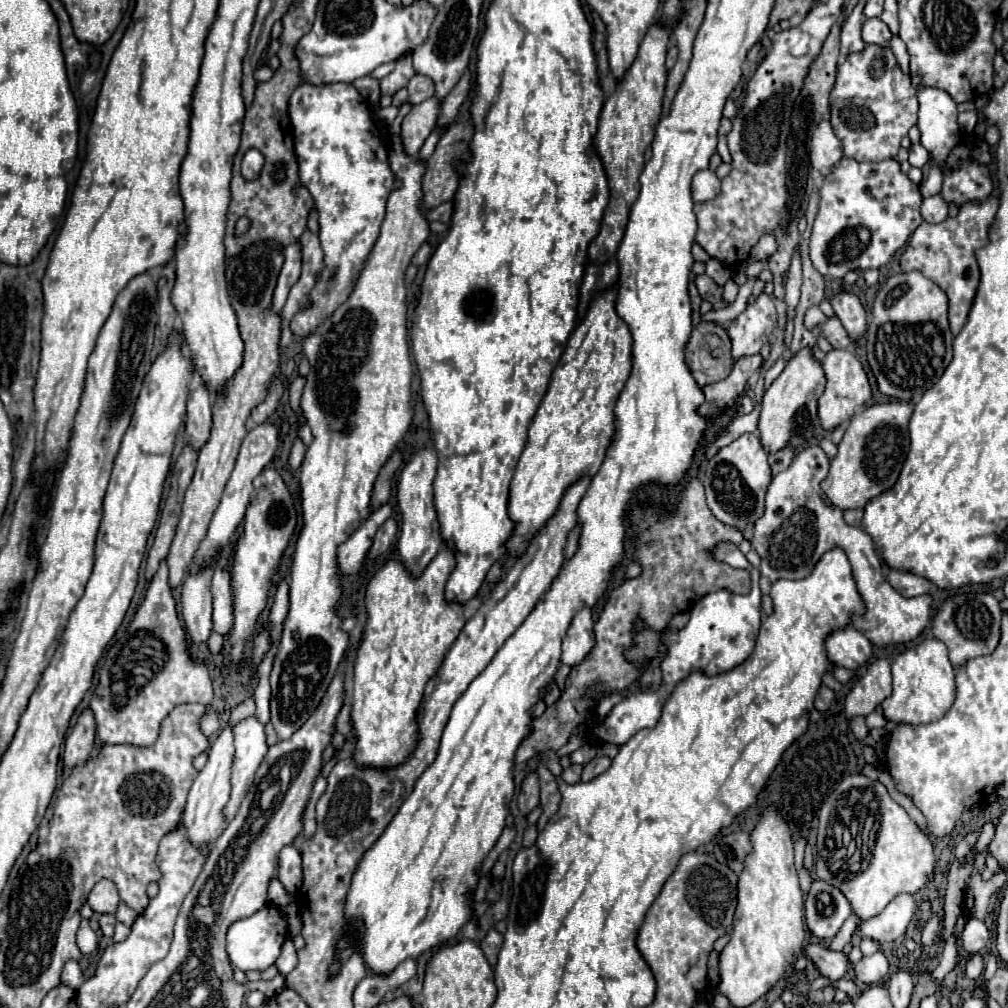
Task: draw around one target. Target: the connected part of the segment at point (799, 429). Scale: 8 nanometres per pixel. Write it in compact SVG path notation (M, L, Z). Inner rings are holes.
M801 348L797 354L791 356L779 378L765 390L759 416L761 444L769 448L769 452L777 452L787 444L795 448L803 446L805 434L813 430L813 422L817 420L817 400L823 394L823 390L825 372L821 362L815 358L813 348Z

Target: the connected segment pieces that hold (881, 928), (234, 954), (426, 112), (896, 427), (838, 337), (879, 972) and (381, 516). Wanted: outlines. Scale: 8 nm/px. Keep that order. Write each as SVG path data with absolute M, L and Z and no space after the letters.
M915 894L895 896L879 916L865 920L859 926L861 938L871 938L875 942L893 942L905 934L907 926L915 914Z
M267 904L259 912L255 912L249 918L237 920L229 930L227 930L227 954L231 958L231 964L243 972L247 970L257 970L263 972L269 966L275 964L275 960L281 954L281 946L287 938L287 920L281 916L279 908L273 904Z
M431 96L425 102L415 104L411 108L411 112L403 118L403 130L401 130L401 138L407 154L411 156L419 154L425 138L437 126L439 114L441 114L441 100L437 96Z
M891 400L885 404L873 404L853 416L843 440L839 442L839 452L831 460L829 476L821 482L823 492L835 506L841 510L865 508L871 498L895 484L909 452L907 424L911 414L913 408L907 402Z
M829 318L829 320L823 324L823 334L825 334L827 340L833 344L833 348L845 350L845 348L853 346L847 330L841 326L841 322L839 322L837 318Z
M881 950L873 956L863 956L863 960L855 964L855 978L867 986L883 982L887 972L889 972L889 962Z
M386 504L375 510L357 530L351 534L347 542L343 542L337 550L337 560L341 574L357 574L367 564L369 550L373 546L373 538L379 528L392 515L392 508Z

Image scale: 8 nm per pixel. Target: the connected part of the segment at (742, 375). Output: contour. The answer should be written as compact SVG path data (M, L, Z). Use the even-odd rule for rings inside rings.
M753 354L753 356L745 356L739 358L731 370L731 374L715 384L709 384L703 388L705 392L705 404L699 408L699 412L707 418L719 416L721 410L725 410L731 402L737 402L737 398L743 396L745 392L745 384L749 380L749 376L763 364L763 356L761 354Z

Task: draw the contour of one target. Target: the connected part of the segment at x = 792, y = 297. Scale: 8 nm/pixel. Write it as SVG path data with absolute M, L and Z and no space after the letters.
M795 249L791 259L788 280L785 285L785 302L787 304L787 324L785 328L784 344L786 349L792 341L794 332L795 308L799 303L800 287L802 284L802 263L798 249Z

